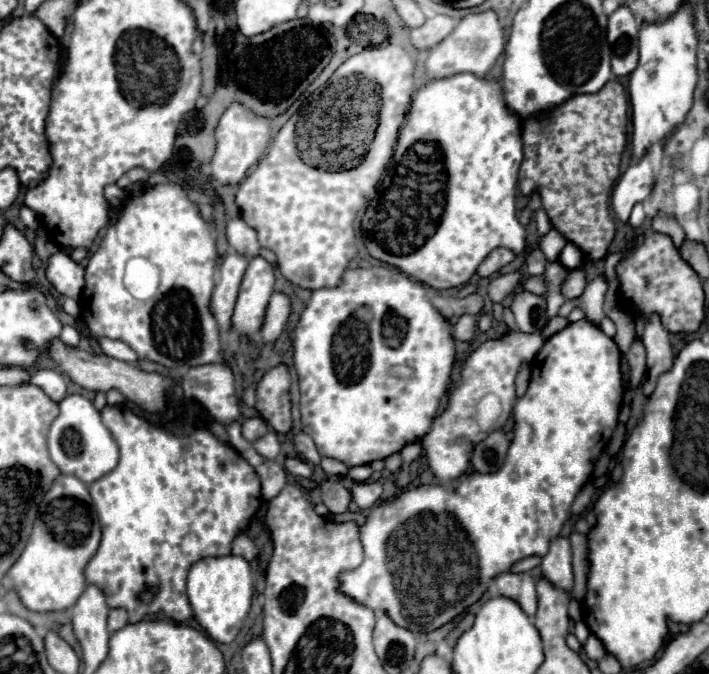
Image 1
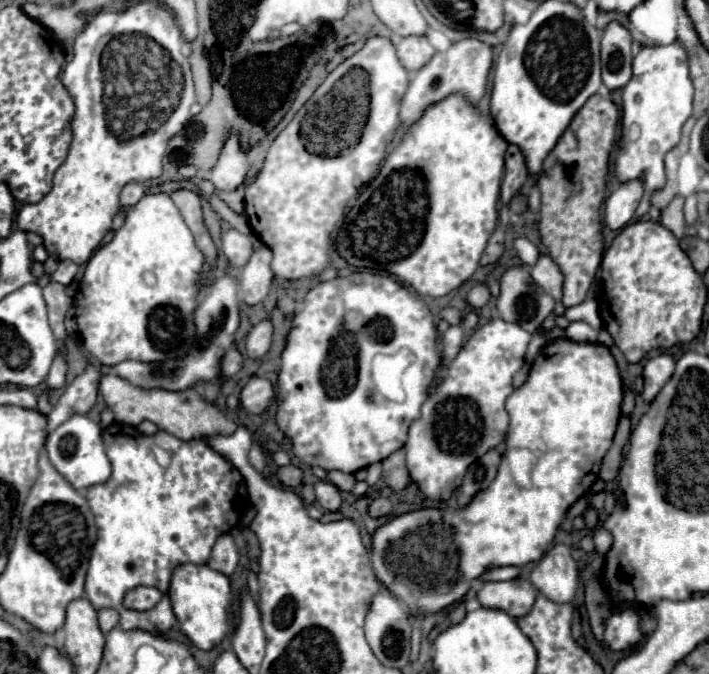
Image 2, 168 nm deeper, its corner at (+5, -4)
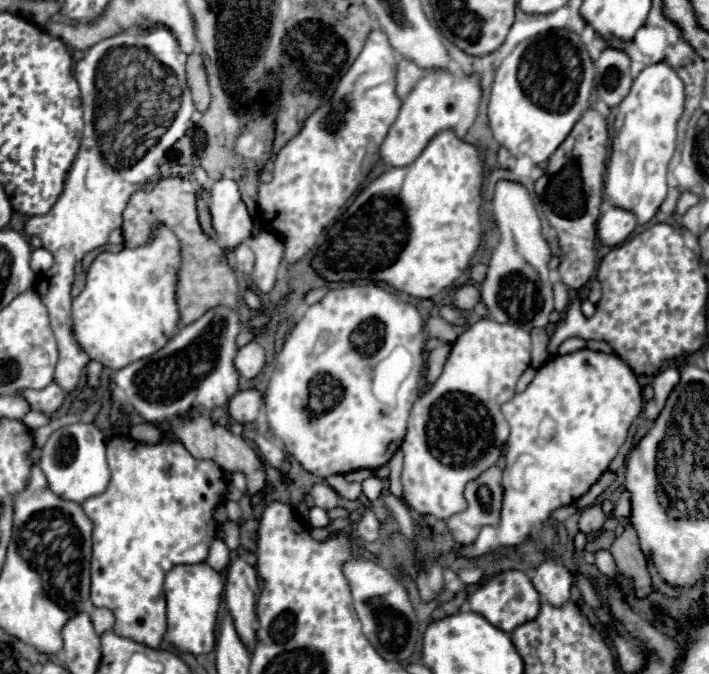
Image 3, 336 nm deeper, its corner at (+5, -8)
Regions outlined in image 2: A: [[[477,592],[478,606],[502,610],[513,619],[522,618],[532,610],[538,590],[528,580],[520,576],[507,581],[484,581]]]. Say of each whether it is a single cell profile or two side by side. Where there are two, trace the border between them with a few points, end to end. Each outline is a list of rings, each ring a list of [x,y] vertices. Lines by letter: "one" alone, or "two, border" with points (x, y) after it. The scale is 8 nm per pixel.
A: one

